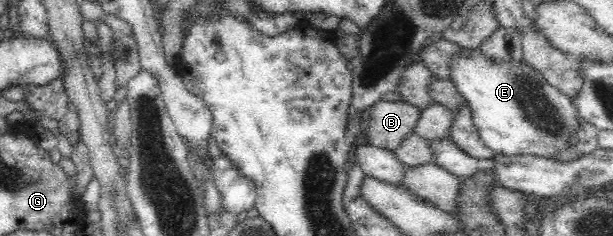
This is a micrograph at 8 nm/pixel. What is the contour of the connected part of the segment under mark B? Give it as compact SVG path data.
M377 101L370 108L370 117L365 124L365 142L372 146L396 152L410 135L415 133L416 125L418 125L418 119L420 119L421 109L412 105L411 103L404 102L392 102L392 101Z

